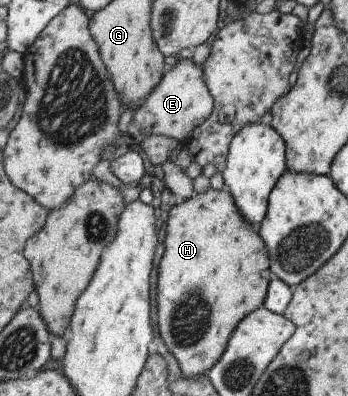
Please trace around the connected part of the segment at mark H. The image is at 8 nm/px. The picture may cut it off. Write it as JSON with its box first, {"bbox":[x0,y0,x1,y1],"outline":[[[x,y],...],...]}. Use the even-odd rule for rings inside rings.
{"bbox":[158,187,270,379],"outline":[[[209,187],[203,193],[194,192],[188,199],[180,200],[176,206],[171,208],[167,219],[163,257],[162,265],[158,269],[160,333],[168,349],[178,359],[184,379],[194,379],[211,369],[212,365],[218,361],[230,334],[239,325],[239,321],[263,303],[270,280],[268,251],[255,226],[244,221],[244,217],[240,217],[240,211],[236,203],[232,201],[228,189],[223,187],[221,190],[214,190]],[[184,303],[200,303],[200,307],[188,305],[188,313],[184,319],[184,307],[186,307]],[[190,311],[202,313],[202,319],[200,319],[202,325],[198,329],[200,333],[196,331],[196,325],[194,329],[188,327],[190,323],[196,321],[188,317]]]}

